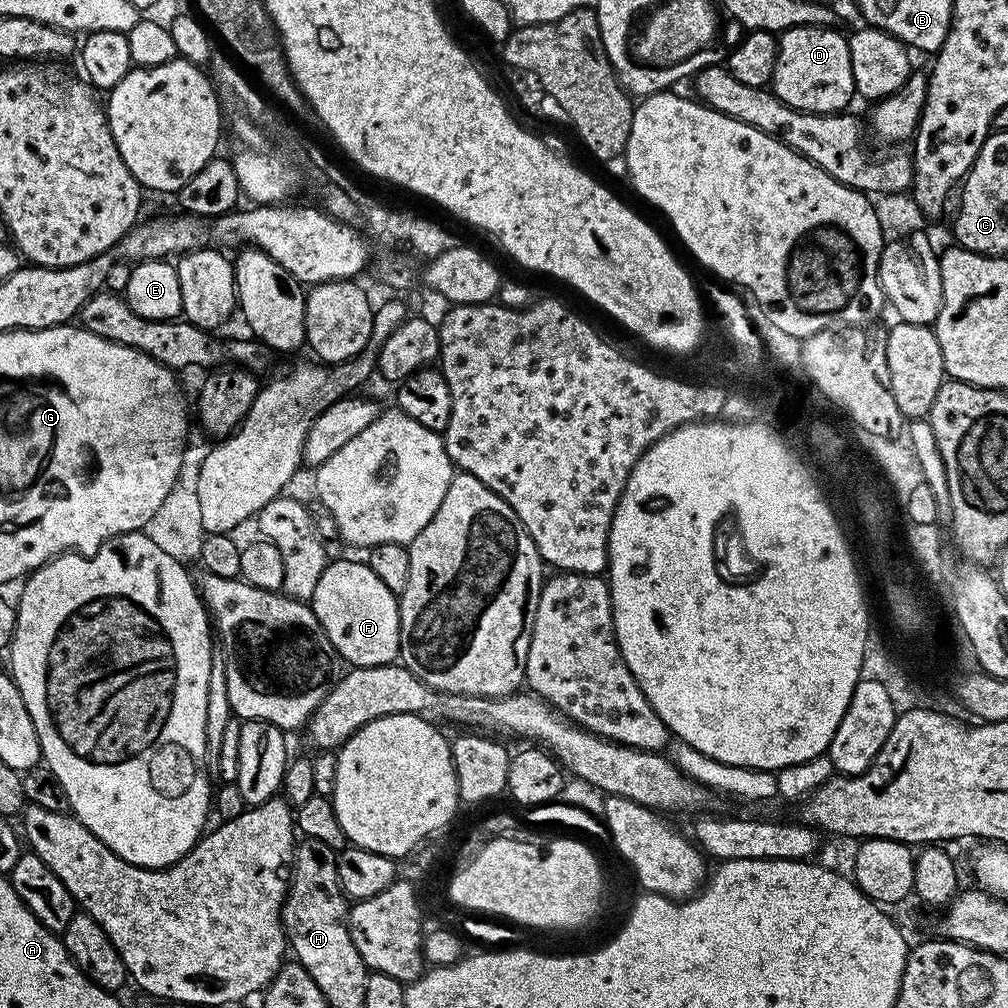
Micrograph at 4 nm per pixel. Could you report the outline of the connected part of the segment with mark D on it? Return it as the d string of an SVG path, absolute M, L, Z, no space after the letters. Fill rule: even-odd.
M798 26L779 33L776 41L776 61L770 91L786 106L797 108L800 112L818 112L821 114L840 114L856 96L854 70L850 70L850 46L845 33L835 32L832 26Z

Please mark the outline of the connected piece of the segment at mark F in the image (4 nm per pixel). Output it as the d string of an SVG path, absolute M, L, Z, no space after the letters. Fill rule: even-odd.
M336 558L320 574L308 602L333 651L357 668L395 663L400 655L400 605L397 593L383 585L365 561Z

